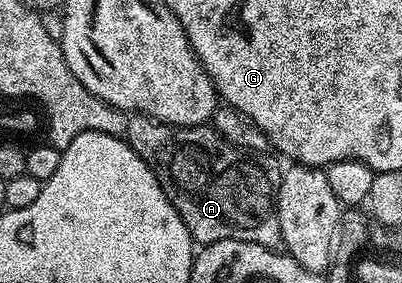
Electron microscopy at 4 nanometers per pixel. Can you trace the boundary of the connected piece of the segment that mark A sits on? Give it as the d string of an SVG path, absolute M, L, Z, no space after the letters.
M150 121L142 129L144 141L139 146L140 156L153 169L158 169L160 186L176 206L188 232L197 244L207 245L218 241L256 242L269 248L281 246L279 213L277 211L277 192L274 183L256 163L247 159L243 150L225 139L212 125L199 127L170 127Z

